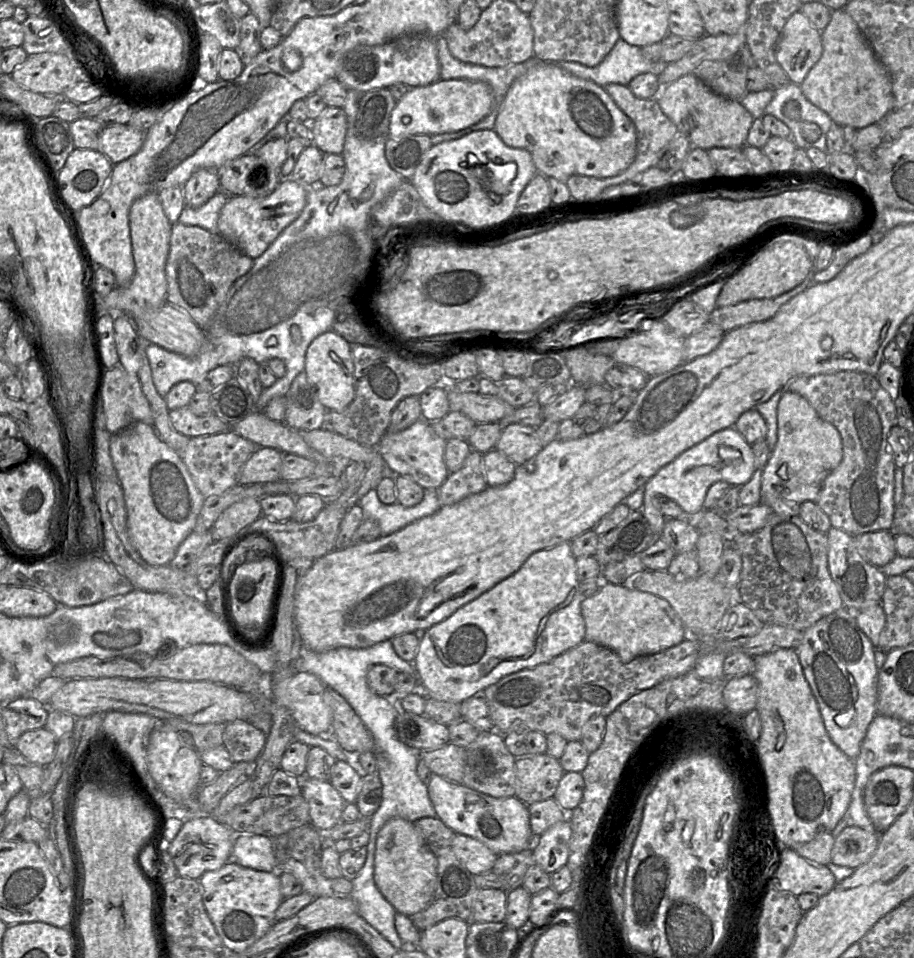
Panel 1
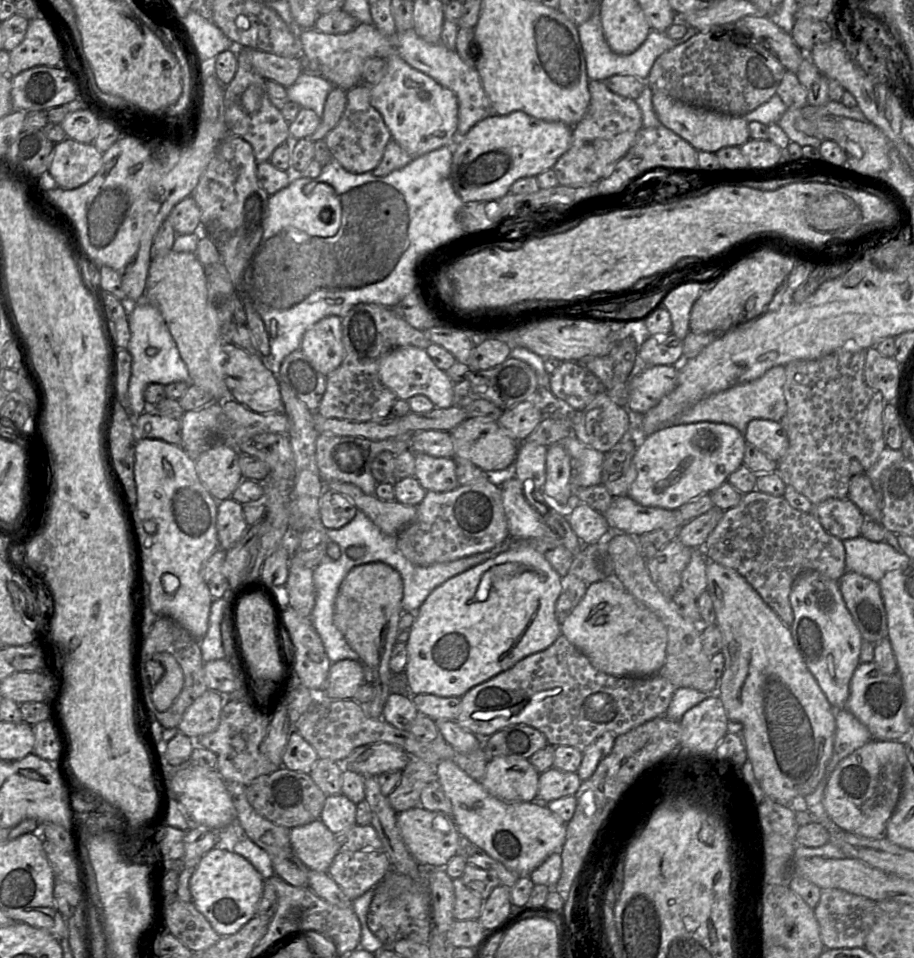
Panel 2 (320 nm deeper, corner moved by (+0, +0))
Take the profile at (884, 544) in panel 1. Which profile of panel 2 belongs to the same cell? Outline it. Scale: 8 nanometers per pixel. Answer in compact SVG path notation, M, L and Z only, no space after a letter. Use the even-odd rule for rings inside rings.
M829 498L812 504L810 513L826 532L842 541L861 536L861 527L866 519L849 498Z

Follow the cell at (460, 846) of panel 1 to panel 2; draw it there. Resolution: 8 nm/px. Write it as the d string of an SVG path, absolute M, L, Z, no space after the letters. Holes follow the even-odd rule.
M418 805L399 812L397 825L408 851L423 867L445 868L449 860L457 854L461 835L451 815L442 811L430 811Z

